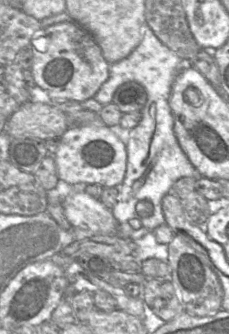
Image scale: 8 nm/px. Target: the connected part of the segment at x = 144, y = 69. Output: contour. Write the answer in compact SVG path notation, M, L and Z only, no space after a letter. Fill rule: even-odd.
M145 23L140 44L128 57L121 61L109 64L109 78L94 96L94 98L102 105L112 103L116 90L121 85L128 82L137 82L141 84L145 88L148 96L146 105L141 111L141 121L136 127L130 129L129 133L129 141L127 144L127 170L123 181L124 186L122 192L119 193L118 202L112 209L113 216L118 222L116 235L136 241L148 233L152 233L157 227L165 224L162 199L166 194L172 191L175 182L181 177L200 177L197 169L180 146L174 131L174 117L169 105L173 83L178 74L188 65L190 65L190 61L184 61L179 58L172 50L165 46L158 37L156 37L152 29ZM142 200L150 201L153 204L154 209L149 217L141 217L137 213L137 203ZM132 219L140 221L140 229L133 229L131 227L130 220Z

